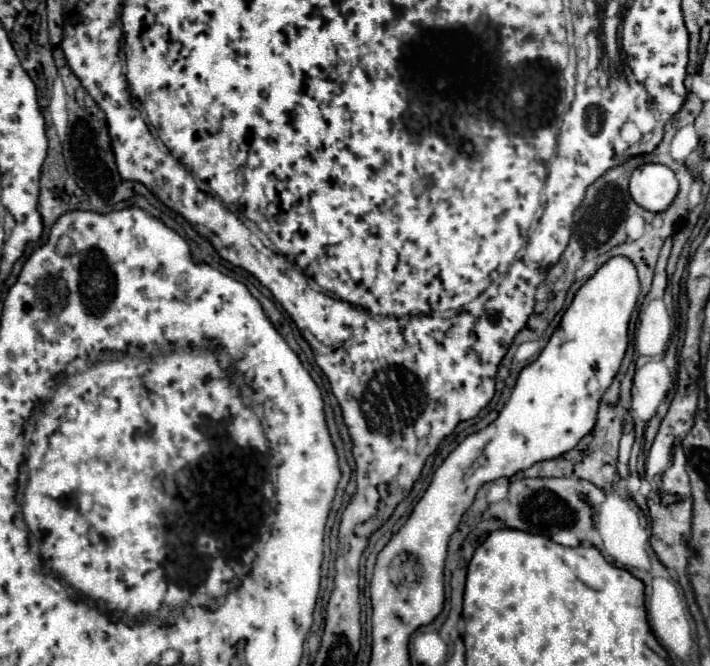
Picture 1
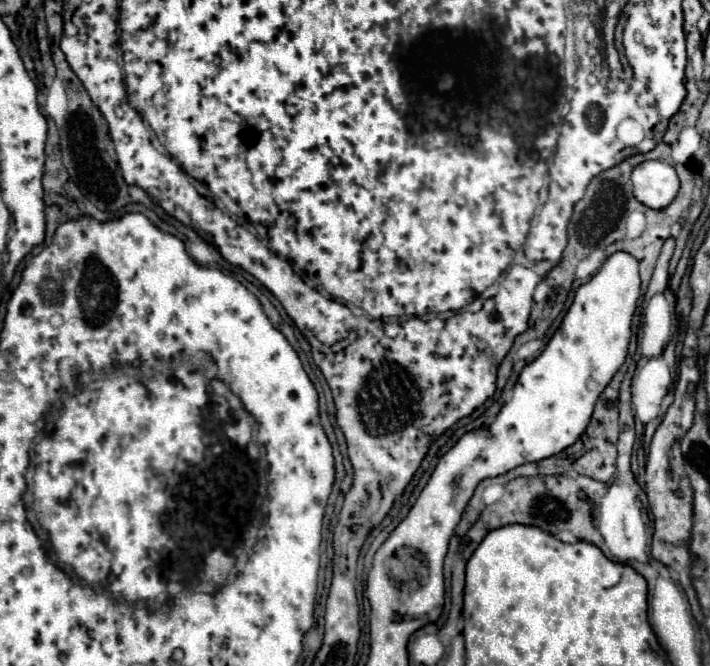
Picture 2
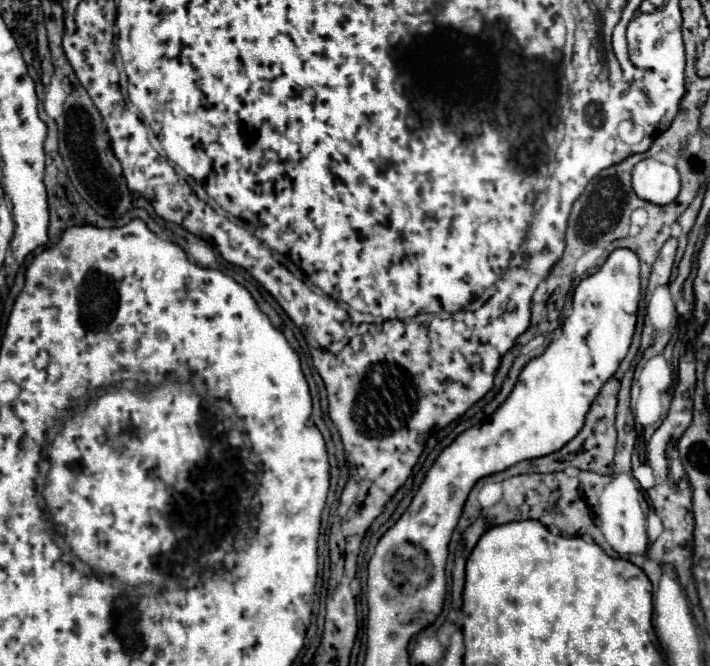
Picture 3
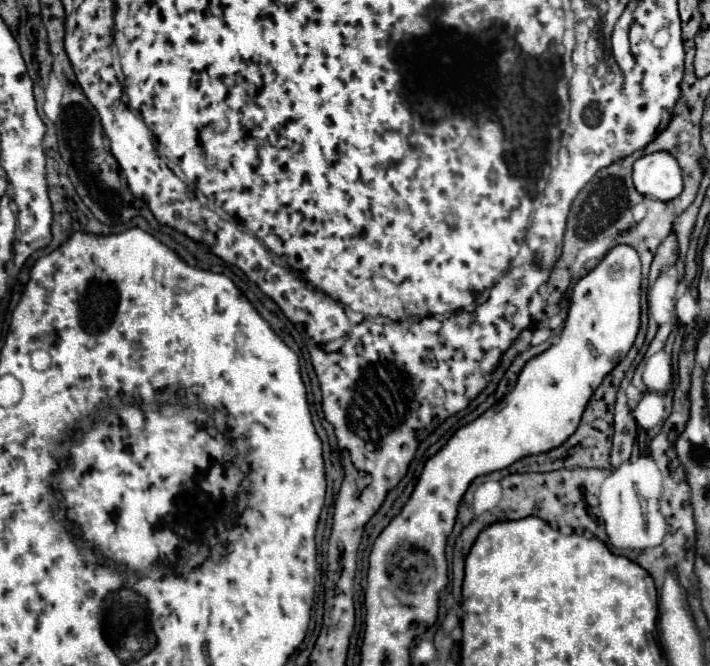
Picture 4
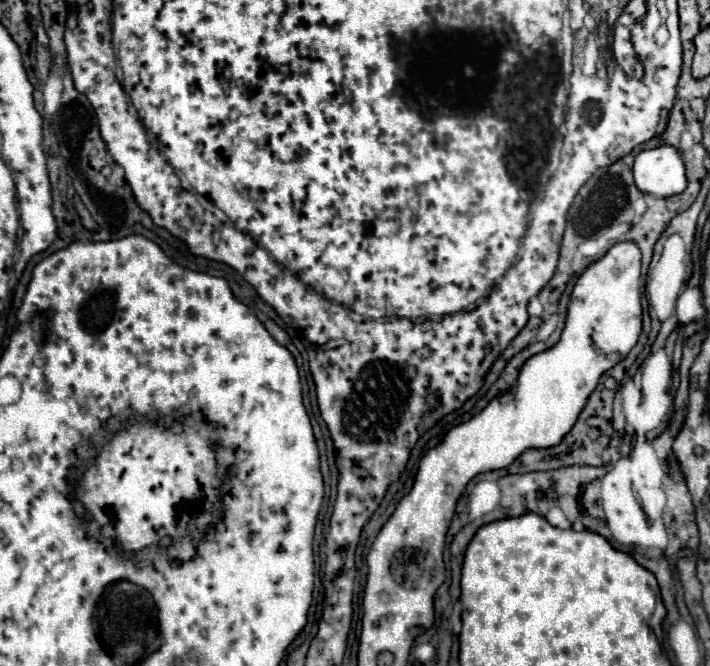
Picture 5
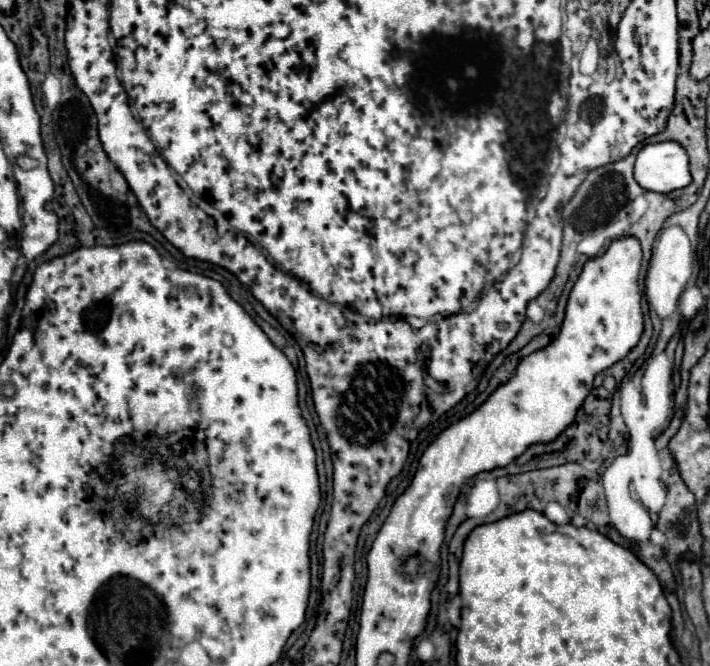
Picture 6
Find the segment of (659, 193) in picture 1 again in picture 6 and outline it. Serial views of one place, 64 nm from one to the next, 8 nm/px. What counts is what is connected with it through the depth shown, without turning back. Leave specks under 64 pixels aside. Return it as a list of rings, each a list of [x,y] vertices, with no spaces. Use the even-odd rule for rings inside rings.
[[[678,142],[646,144],[634,164],[636,182],[650,192],[668,194],[692,182],[686,150]]]

